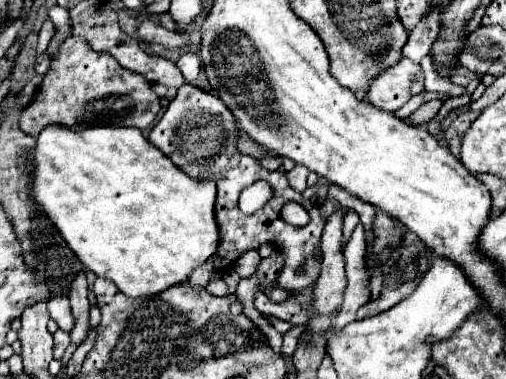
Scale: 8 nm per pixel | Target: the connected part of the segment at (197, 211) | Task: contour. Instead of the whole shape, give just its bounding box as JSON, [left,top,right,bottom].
[30,123,218,297]

